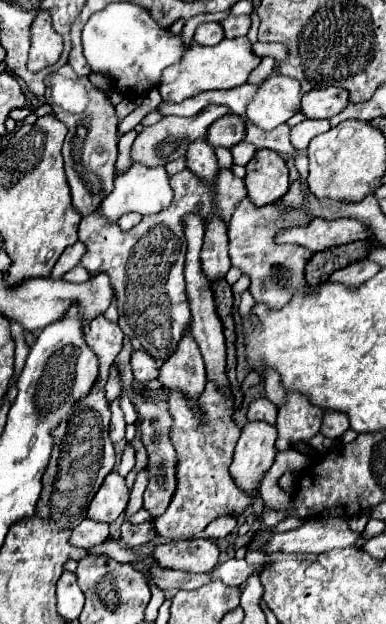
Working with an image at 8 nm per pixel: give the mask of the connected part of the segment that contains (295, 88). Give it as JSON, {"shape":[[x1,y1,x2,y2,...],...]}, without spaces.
{"shape":[[271,76,259,86,255,100,247,106,247,118,263,128,273,130,279,124,287,122,301,106,301,88,297,80,287,76]]}

